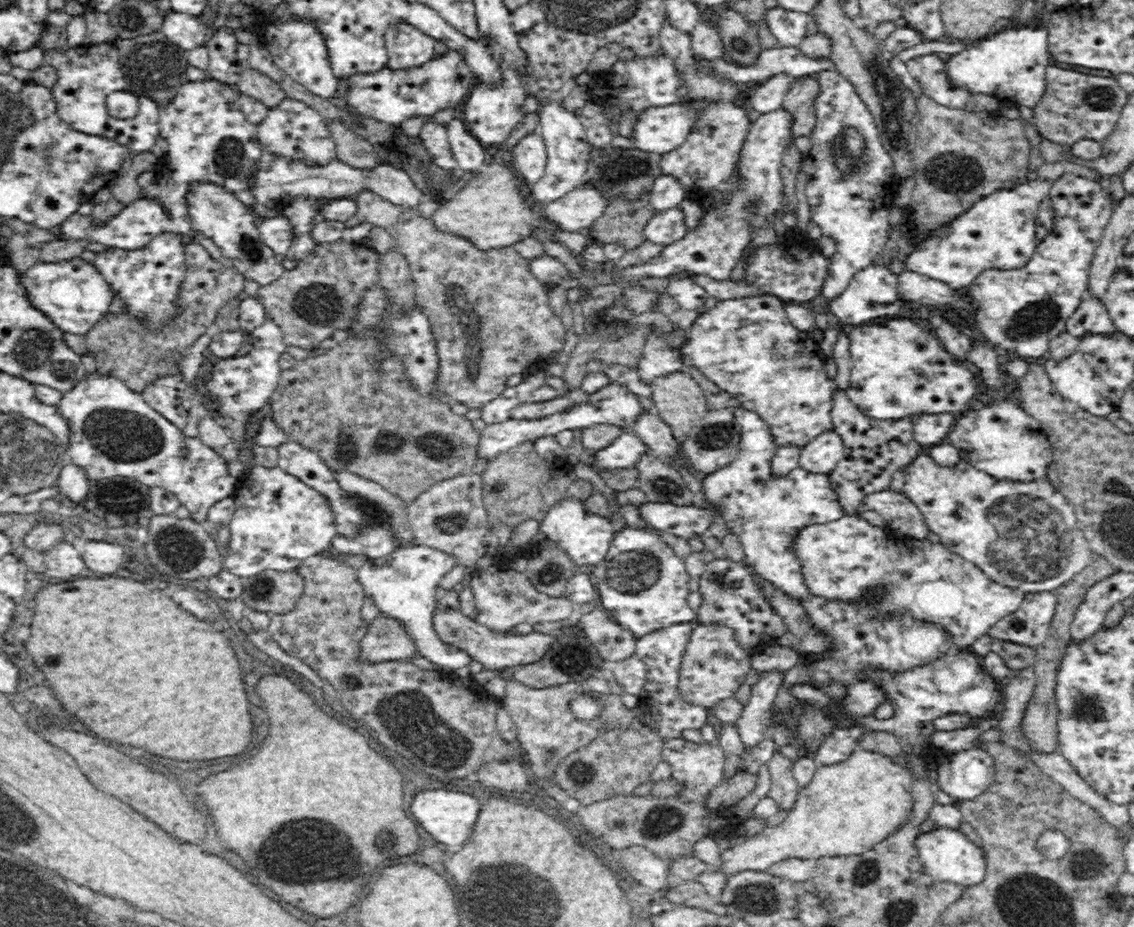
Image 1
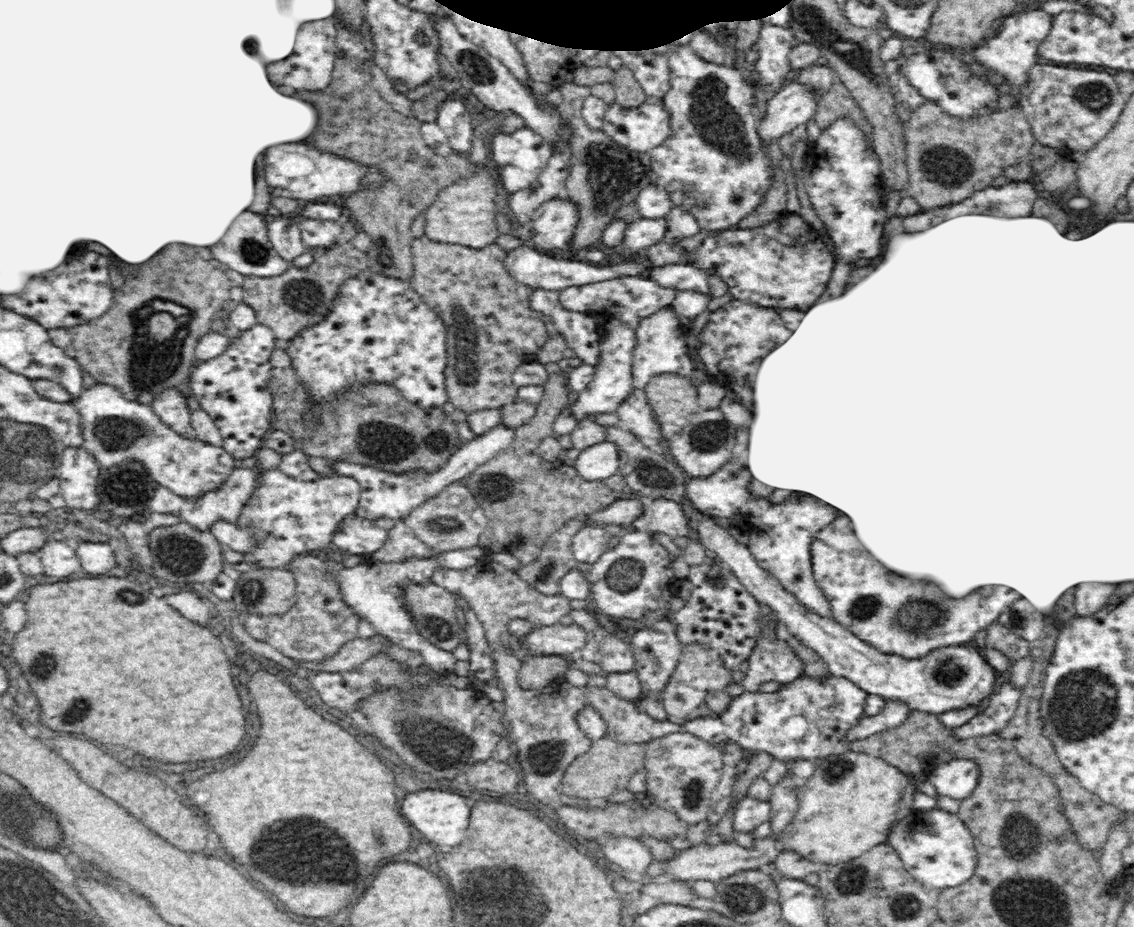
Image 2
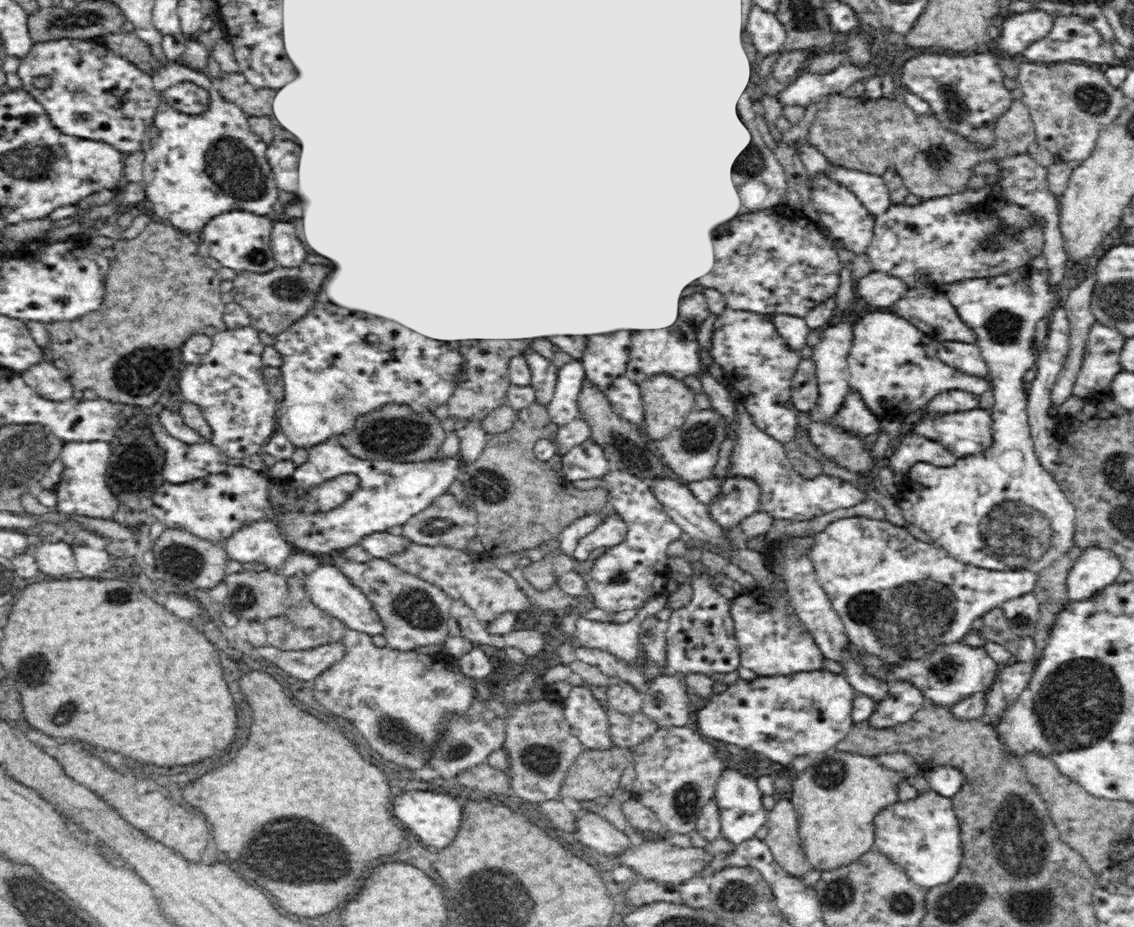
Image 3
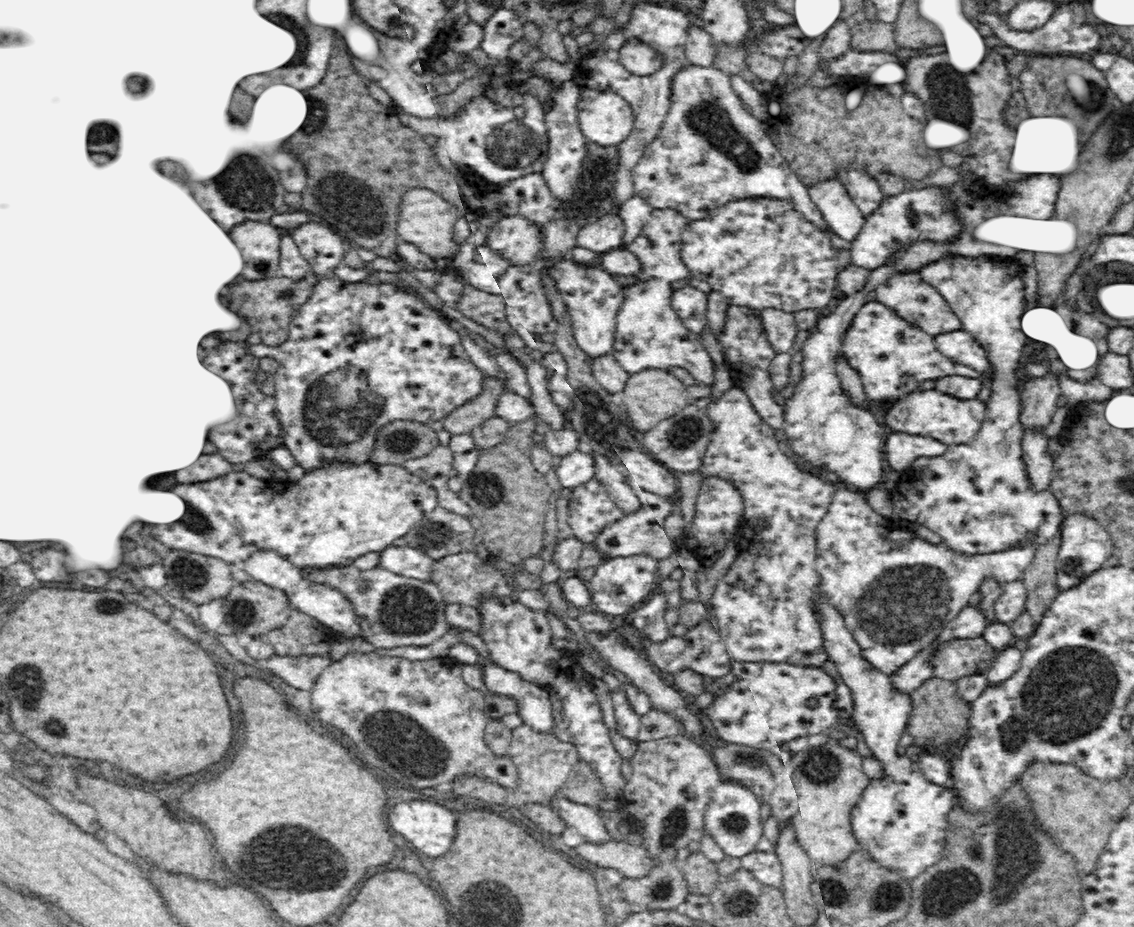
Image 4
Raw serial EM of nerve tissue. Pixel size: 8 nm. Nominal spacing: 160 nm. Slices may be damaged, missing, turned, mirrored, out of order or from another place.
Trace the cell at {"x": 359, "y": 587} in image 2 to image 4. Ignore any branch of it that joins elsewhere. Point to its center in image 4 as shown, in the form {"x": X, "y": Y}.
{"x": 330, "y": 608}

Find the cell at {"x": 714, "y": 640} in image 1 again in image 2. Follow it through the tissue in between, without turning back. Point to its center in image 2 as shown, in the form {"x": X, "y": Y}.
{"x": 701, "y": 671}

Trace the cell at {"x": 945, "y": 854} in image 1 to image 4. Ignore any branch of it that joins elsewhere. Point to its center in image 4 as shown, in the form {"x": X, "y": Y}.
{"x": 903, "y": 822}

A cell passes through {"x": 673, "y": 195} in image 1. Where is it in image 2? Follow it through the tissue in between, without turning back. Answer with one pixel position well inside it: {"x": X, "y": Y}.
{"x": 654, "y": 201}

